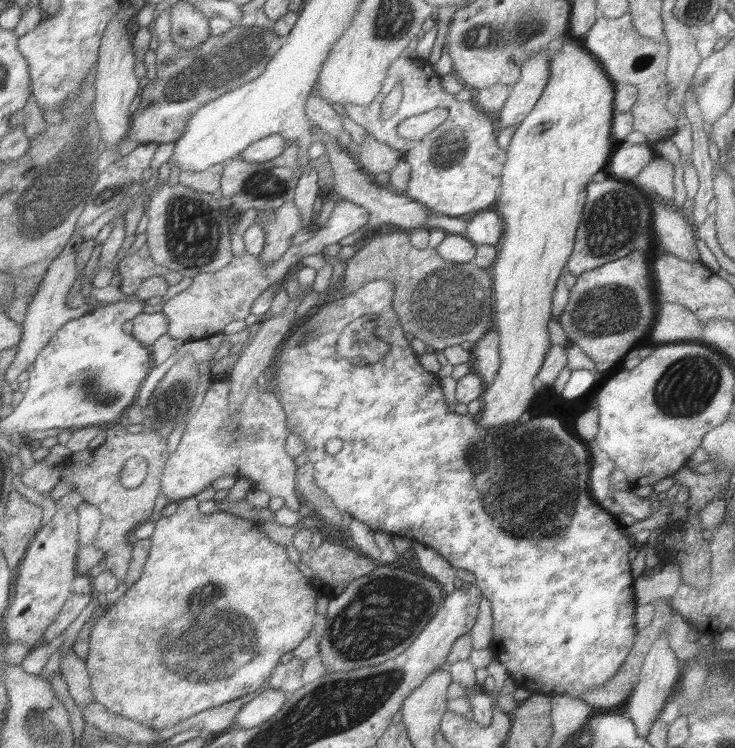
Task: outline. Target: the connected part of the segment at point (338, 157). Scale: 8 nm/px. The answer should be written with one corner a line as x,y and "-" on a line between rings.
315,124
311,126
311,130
313,130
313,142
319,142
319,144
323,146
323,150
325,150
323,156
329,158
329,164
331,164
331,170
333,170
333,186
331,186
333,196
335,196
337,200
353,202
353,204
365,208
367,214
369,214
367,224
365,224
363,228
355,230
355,234
349,234
347,238
343,238
343,240
339,242
339,246
353,246
355,242
359,242
361,238
365,238
369,230
379,228
379,226
383,226
383,224
395,224
395,226
403,228
405,232
411,232
411,230
417,230
417,228
427,228
425,218
427,218
427,212
429,212
429,210
425,210
425,206
421,206
419,202
407,198
405,194
395,192
395,190
389,188
389,186
379,186
379,184
375,184
373,176
367,174
367,172
363,172
361,162
359,162
349,150
337,146
337,138
335,138
333,134
323,132
323,130
321,130
319,126
315,126

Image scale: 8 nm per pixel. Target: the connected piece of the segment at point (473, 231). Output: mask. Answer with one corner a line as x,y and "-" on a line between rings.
483,210
469,220
463,236
473,242
473,246
495,246
503,238
503,220
497,212

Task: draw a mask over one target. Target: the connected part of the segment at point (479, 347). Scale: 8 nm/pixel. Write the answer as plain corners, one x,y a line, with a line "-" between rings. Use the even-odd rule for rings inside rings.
489,332
473,344
473,354
475,354
475,368
477,374
483,378
483,382
487,386
493,384
493,380
497,378
501,360
499,360
499,332

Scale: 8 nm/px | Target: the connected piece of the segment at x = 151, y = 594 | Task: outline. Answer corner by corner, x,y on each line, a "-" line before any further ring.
195,498
181,500
175,514
155,520
155,530
149,538
151,550
147,554
147,562
139,580
133,586
129,586
125,594
119,600
115,600
105,610
105,614
89,628
89,654
85,658
85,666
91,680
91,694
97,704
101,704
111,714
135,720
137,724
143,724
151,730
167,730
171,726
175,728
179,722
185,722
187,718
203,710
213,710
241,696
253,694
273,674
275,666
279,666
281,656
295,650
301,640
307,640
313,628
313,618
315,618
317,590
311,584
311,580
297,570
297,564
289,562
285,554
285,546
275,544
265,536
265,532
261,530
261,524
263,522
253,522
253,520
245,520
235,514
229,514
227,510
205,516
199,512
199,502
195,502

